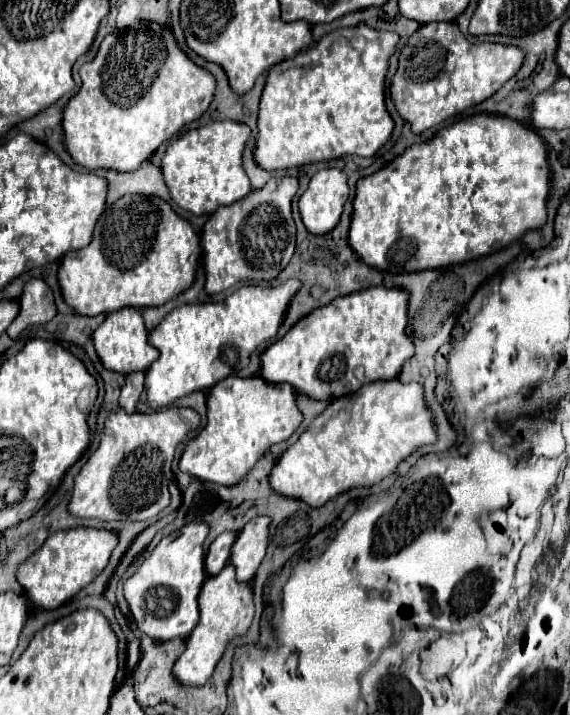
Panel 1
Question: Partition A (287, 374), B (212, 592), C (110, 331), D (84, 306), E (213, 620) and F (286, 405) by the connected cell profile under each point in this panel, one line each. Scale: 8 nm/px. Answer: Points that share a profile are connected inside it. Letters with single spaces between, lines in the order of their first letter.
A
B E
C
D
F

